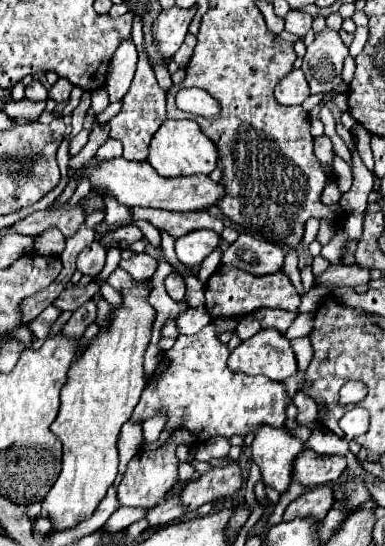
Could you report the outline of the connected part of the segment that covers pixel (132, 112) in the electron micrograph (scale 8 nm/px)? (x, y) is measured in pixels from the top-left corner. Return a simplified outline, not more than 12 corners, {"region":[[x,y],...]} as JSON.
{"region":[[142,23],[132,41],[138,69],[110,119],[110,139],[124,159],[146,161],[166,121],[166,91],[156,83],[144,49]]}

